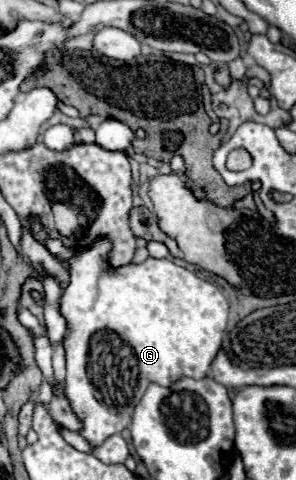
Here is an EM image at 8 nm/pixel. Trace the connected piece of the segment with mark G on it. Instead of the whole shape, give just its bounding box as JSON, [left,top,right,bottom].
[31,218,229,444]

